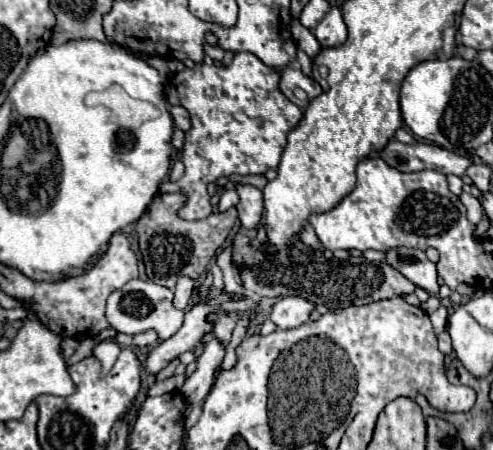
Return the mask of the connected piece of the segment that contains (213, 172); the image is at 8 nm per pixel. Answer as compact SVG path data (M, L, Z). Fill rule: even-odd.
M235 53L229 67L197 65L173 77L167 91L171 105L181 105L191 115L191 129L185 133L183 163L185 175L175 183L163 183L161 191L183 191L187 203L179 209L183 219L205 219L211 215L207 183L229 175L255 175L277 169L287 135L301 123L303 113L277 87L275 69L261 63L253 53Z

